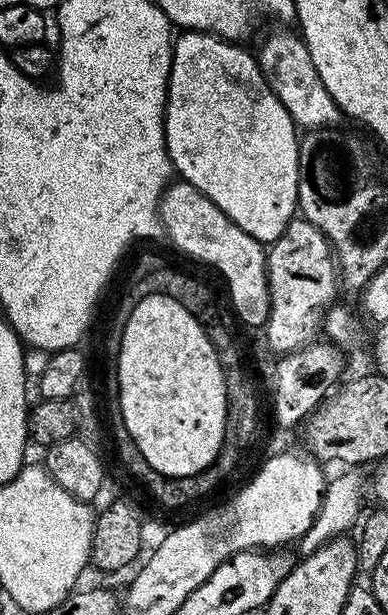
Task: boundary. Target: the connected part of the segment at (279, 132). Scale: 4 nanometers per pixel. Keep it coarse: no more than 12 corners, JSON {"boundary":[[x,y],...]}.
{"boundary":[[173,42],[165,145],[256,241],[294,220],[299,129],[256,56]]}

